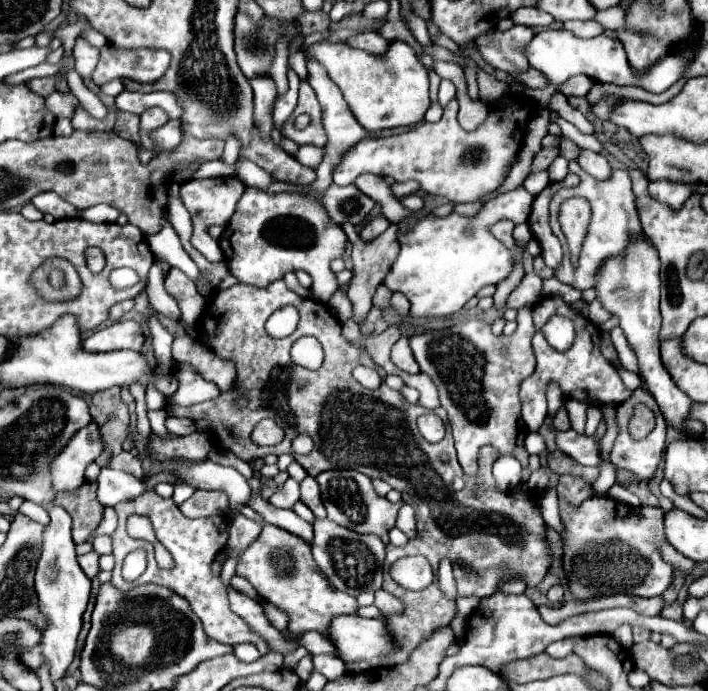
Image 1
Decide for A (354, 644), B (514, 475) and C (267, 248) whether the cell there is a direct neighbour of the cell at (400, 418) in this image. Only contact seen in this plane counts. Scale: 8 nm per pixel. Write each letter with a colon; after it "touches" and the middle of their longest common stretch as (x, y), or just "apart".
A: touches (391, 640)
B: touches (494, 478)
C: touches (259, 286)

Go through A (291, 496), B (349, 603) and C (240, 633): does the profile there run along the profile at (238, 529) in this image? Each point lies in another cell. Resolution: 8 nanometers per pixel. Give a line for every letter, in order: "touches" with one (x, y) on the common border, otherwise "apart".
A: apart
B: touches (252, 542)
C: touches (228, 530)

